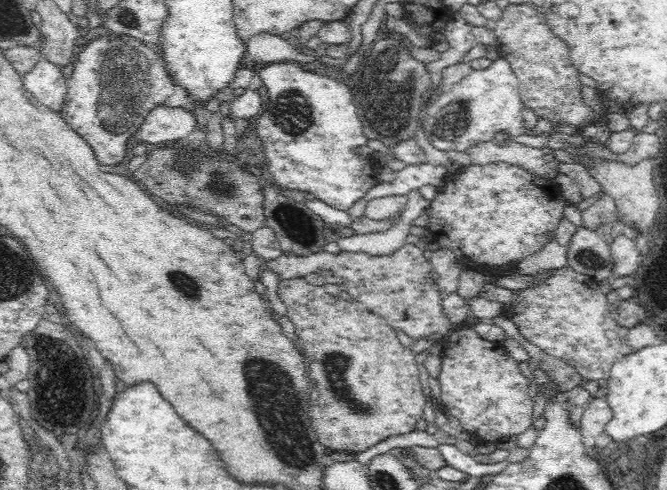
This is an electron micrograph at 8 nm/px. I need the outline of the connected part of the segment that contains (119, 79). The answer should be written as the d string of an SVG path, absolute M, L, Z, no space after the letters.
M126 35L116 39L97 37L86 43L73 67L72 78L67 80L56 64L37 60L28 72L21 75L22 84L38 102L60 112L70 128L84 136L100 165L118 165L127 154L128 136L132 136L136 128L140 129L140 120L148 116L148 108L152 108L152 104L160 104L160 100L168 100L168 92L172 92L174 80L168 72L161 47Z

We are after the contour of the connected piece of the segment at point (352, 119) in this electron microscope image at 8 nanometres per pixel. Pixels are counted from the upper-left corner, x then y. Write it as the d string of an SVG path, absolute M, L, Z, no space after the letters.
M293 61L263 64L257 73L264 81L268 100L261 106L261 112L254 122L257 136L260 136L264 145L266 168L274 176L274 182L278 188L310 192L323 203L347 211L376 184L378 177L375 161L372 158L364 160L358 154L358 146L366 145L369 138L357 115L352 91L346 83L320 75L313 69L307 71Z

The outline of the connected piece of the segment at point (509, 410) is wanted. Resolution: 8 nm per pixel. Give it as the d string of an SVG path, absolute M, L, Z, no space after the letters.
M457 326L444 339L442 364L438 372L440 398L446 414L458 420L465 431L481 442L516 436L532 425L534 401L528 395L533 388L518 367L518 361L505 351L500 343L488 342L478 336L474 329Z

